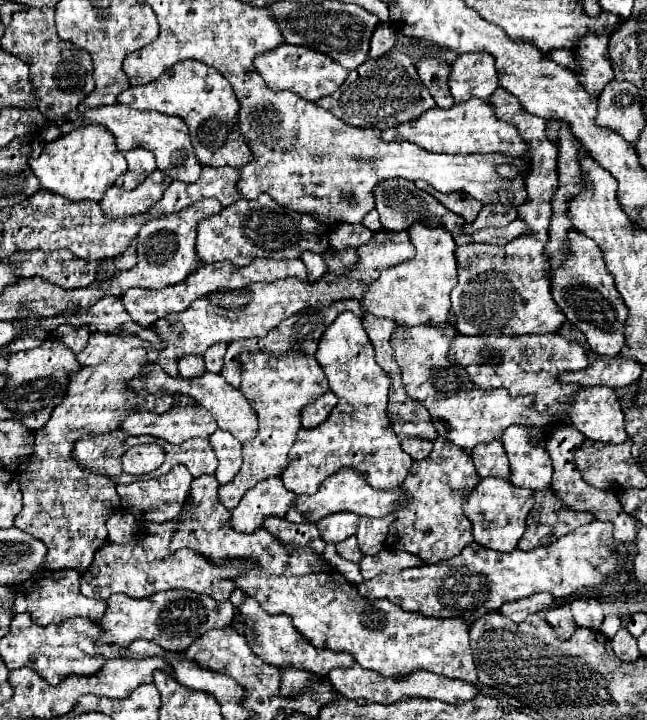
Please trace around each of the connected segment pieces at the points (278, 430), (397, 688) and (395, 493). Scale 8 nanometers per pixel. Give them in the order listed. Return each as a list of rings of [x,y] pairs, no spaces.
[[[244,352],[240,390],[256,410],[260,428],[258,428],[258,436],[252,442],[244,444],[242,450],[244,462],[240,472],[230,482],[220,486],[220,502],[228,510],[236,508],[244,492],[254,488],[258,482],[270,476],[282,476],[284,468],[288,466],[288,450],[292,448],[296,440],[296,432],[300,430],[302,408],[318,400],[328,390],[328,382],[314,356],[288,354],[284,358],[270,358],[262,352],[252,352],[252,354]]]
[[[358,664],[350,666],[350,668],[334,668],[328,672],[328,678],[332,682],[332,686],[346,698],[350,700],[370,700],[370,702],[382,702],[382,704],[390,704],[390,702],[400,702],[402,698],[436,698],[440,702],[448,702],[448,704],[462,704],[468,702],[470,698],[476,698],[480,694],[480,688],[476,684],[470,682],[462,682],[462,680],[450,680],[446,676],[436,676],[432,672],[426,670],[418,670],[414,674],[410,674],[410,678],[382,678],[376,670],[366,670]]]
[[[338,470],[338,474],[332,474],[330,478],[326,478],[326,482],[322,482],[322,486],[318,488],[318,492],[314,496],[298,496],[296,502],[290,506],[290,510],[286,512],[286,520],[296,522],[296,524],[300,524],[300,522],[318,524],[324,516],[342,512],[342,510],[354,512],[360,516],[380,518],[394,510],[400,510],[402,506],[406,506],[406,494],[402,492],[402,488],[374,490],[372,486],[366,486],[366,482],[362,482],[362,478],[358,478],[356,470]]]

